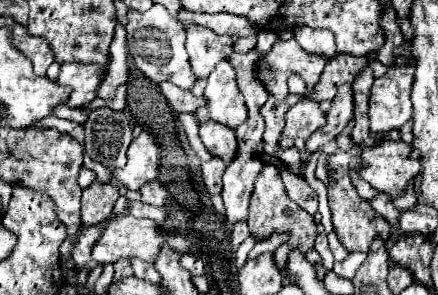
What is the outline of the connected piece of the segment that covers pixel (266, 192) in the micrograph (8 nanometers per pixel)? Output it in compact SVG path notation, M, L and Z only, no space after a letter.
M265 164L261 174L257 176L257 182L255 182L255 192L253 192L253 198L251 198L251 204L249 204L249 218L247 218L247 224L251 228L251 236L255 236L255 240L265 240L269 238L271 234L283 234L287 232L291 238L281 244L275 252L273 252L273 260L275 260L275 266L277 270L285 276L285 266L287 266L287 256L291 250L299 250L303 254L307 254L307 250L313 248L313 242L315 242L315 236L317 236L317 226L313 222L313 216L307 214L301 206L297 206L285 192L285 186L281 182L281 174L279 170L273 166L273 164Z

